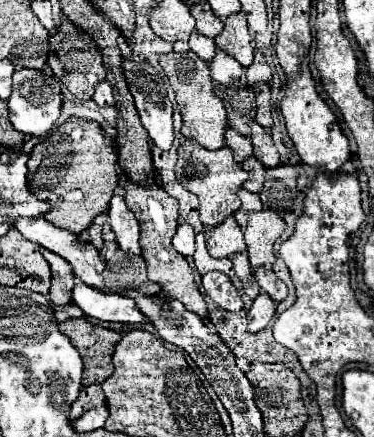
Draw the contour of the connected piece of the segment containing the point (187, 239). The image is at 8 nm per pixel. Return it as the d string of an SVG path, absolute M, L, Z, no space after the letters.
M181 223L177 227L177 233L173 237L173 247L185 257L195 253L195 231L193 231L193 227L189 223Z

